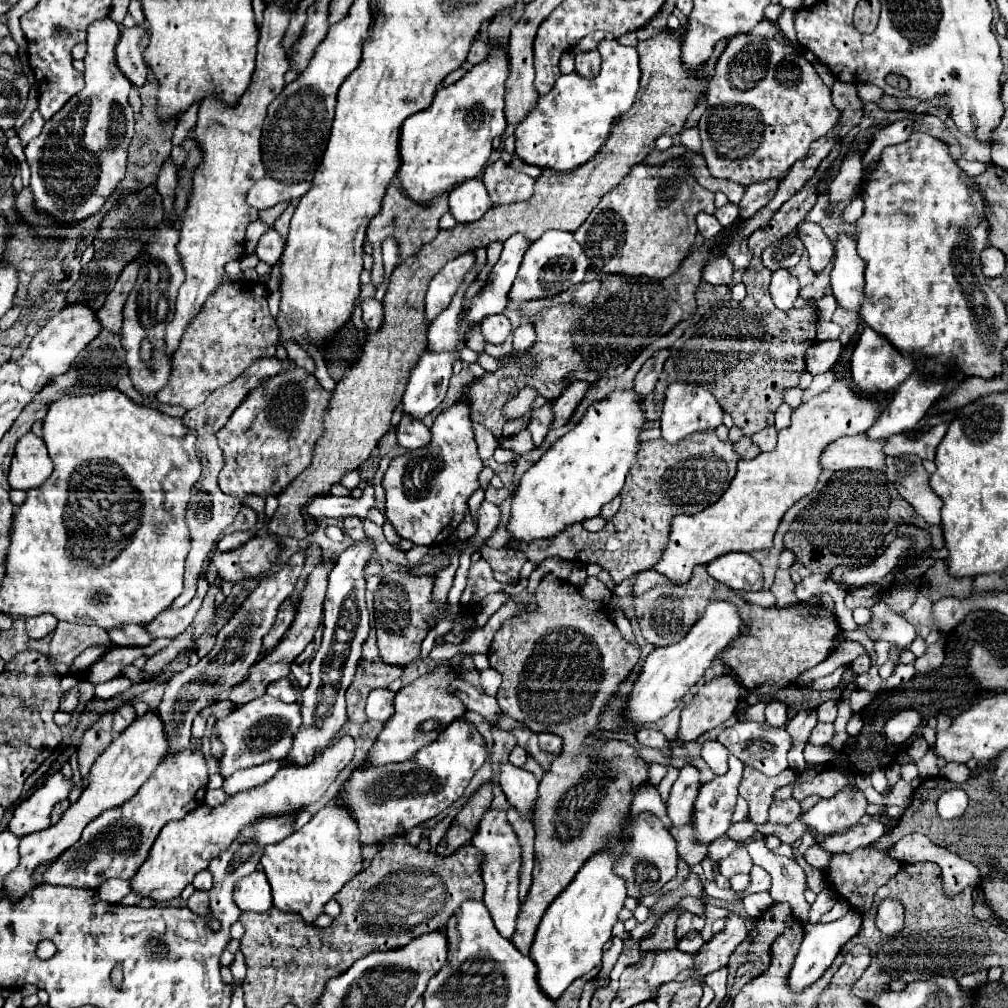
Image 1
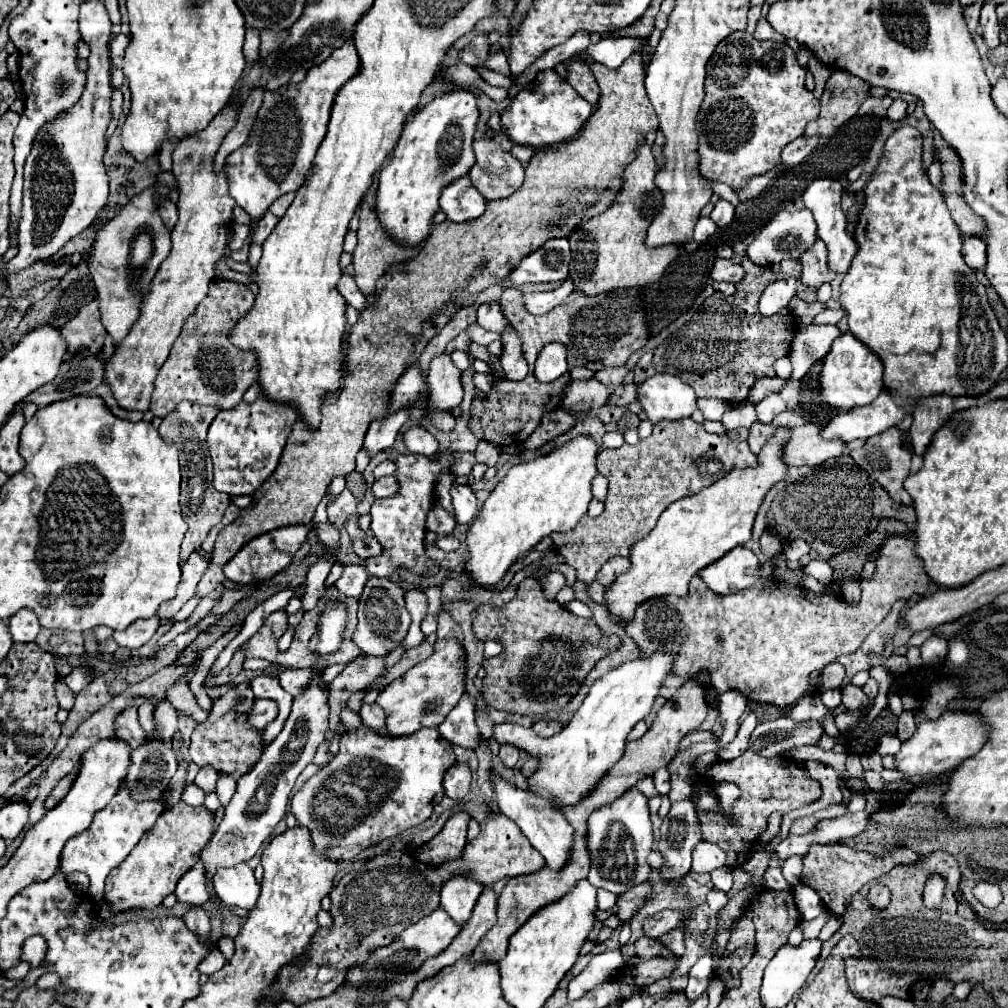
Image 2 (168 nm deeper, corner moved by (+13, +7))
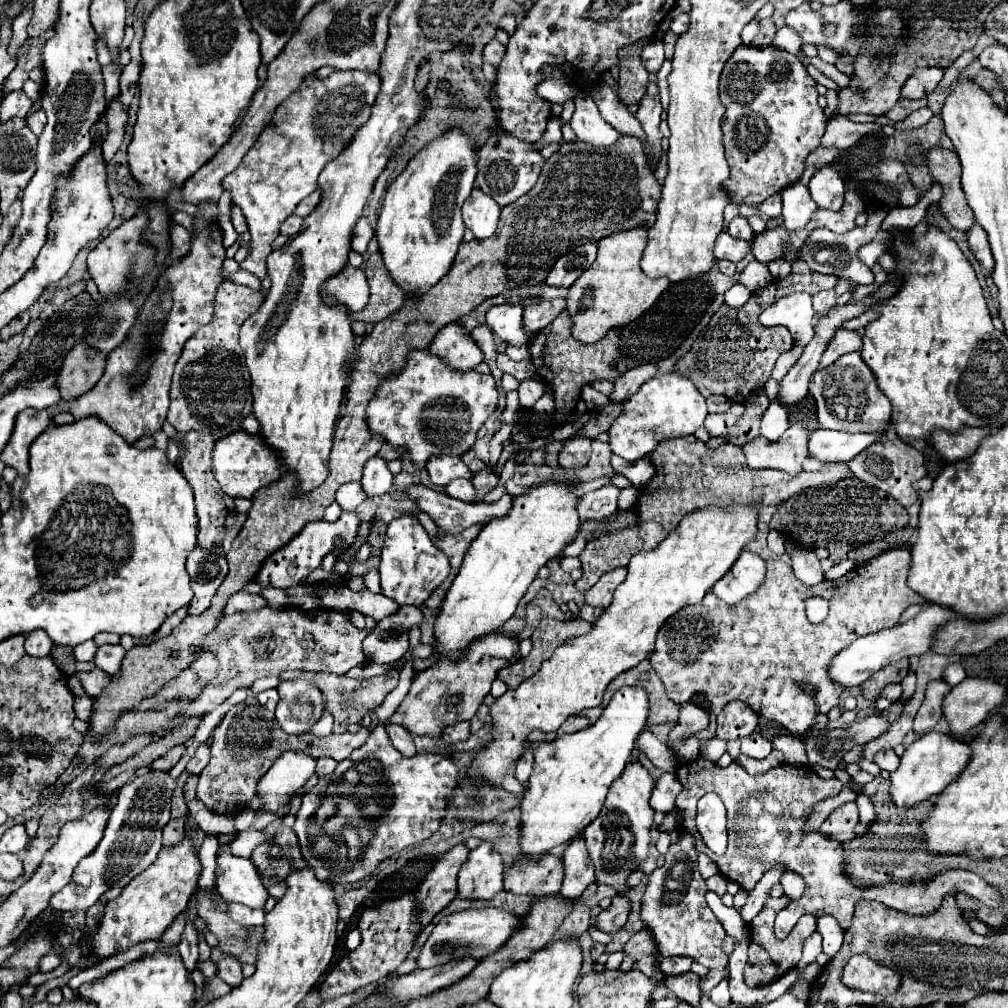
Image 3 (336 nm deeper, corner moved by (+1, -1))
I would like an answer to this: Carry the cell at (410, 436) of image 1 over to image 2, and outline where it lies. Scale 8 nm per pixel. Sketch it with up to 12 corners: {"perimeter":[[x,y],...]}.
{"perimeter":[[410,427],[404,437],[408,451],[432,455],[436,437],[424,427]]}

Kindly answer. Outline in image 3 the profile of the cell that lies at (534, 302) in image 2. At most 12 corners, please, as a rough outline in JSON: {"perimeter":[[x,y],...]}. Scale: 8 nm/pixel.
{"perimeter":[[564,299],[524,307],[526,343],[564,309]]}

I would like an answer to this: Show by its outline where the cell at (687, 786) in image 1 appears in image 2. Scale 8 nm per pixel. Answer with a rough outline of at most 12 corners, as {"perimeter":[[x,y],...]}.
{"perimeter":[[668,769],[654,773],[654,785],[658,793],[670,791]]}

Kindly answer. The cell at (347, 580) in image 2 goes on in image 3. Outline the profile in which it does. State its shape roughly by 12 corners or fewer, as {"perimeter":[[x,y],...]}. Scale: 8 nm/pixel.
{"perimeter":[[330,587],[321,608],[360,611],[380,621],[398,603],[368,589]]}

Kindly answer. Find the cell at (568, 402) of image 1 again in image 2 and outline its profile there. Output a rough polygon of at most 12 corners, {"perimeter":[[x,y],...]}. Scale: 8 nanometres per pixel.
{"perimeter":[[594,377],[568,381],[560,407],[572,415],[602,407],[608,389]]}

